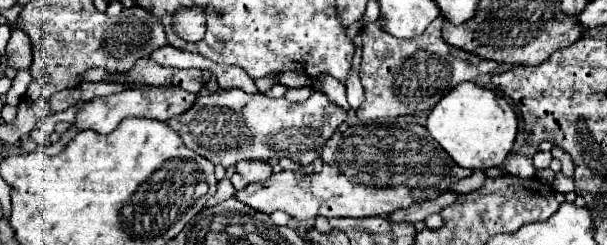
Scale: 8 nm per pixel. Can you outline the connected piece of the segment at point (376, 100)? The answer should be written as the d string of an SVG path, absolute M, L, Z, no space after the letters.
M378 22L364 24L362 44L362 86L366 102L356 110L360 122L426 112L434 108L456 84L474 82L480 74L490 74L500 66L480 60L478 56L468 56L468 52L448 48L442 38L428 40L426 36L418 36L410 40L396 40L380 30Z

